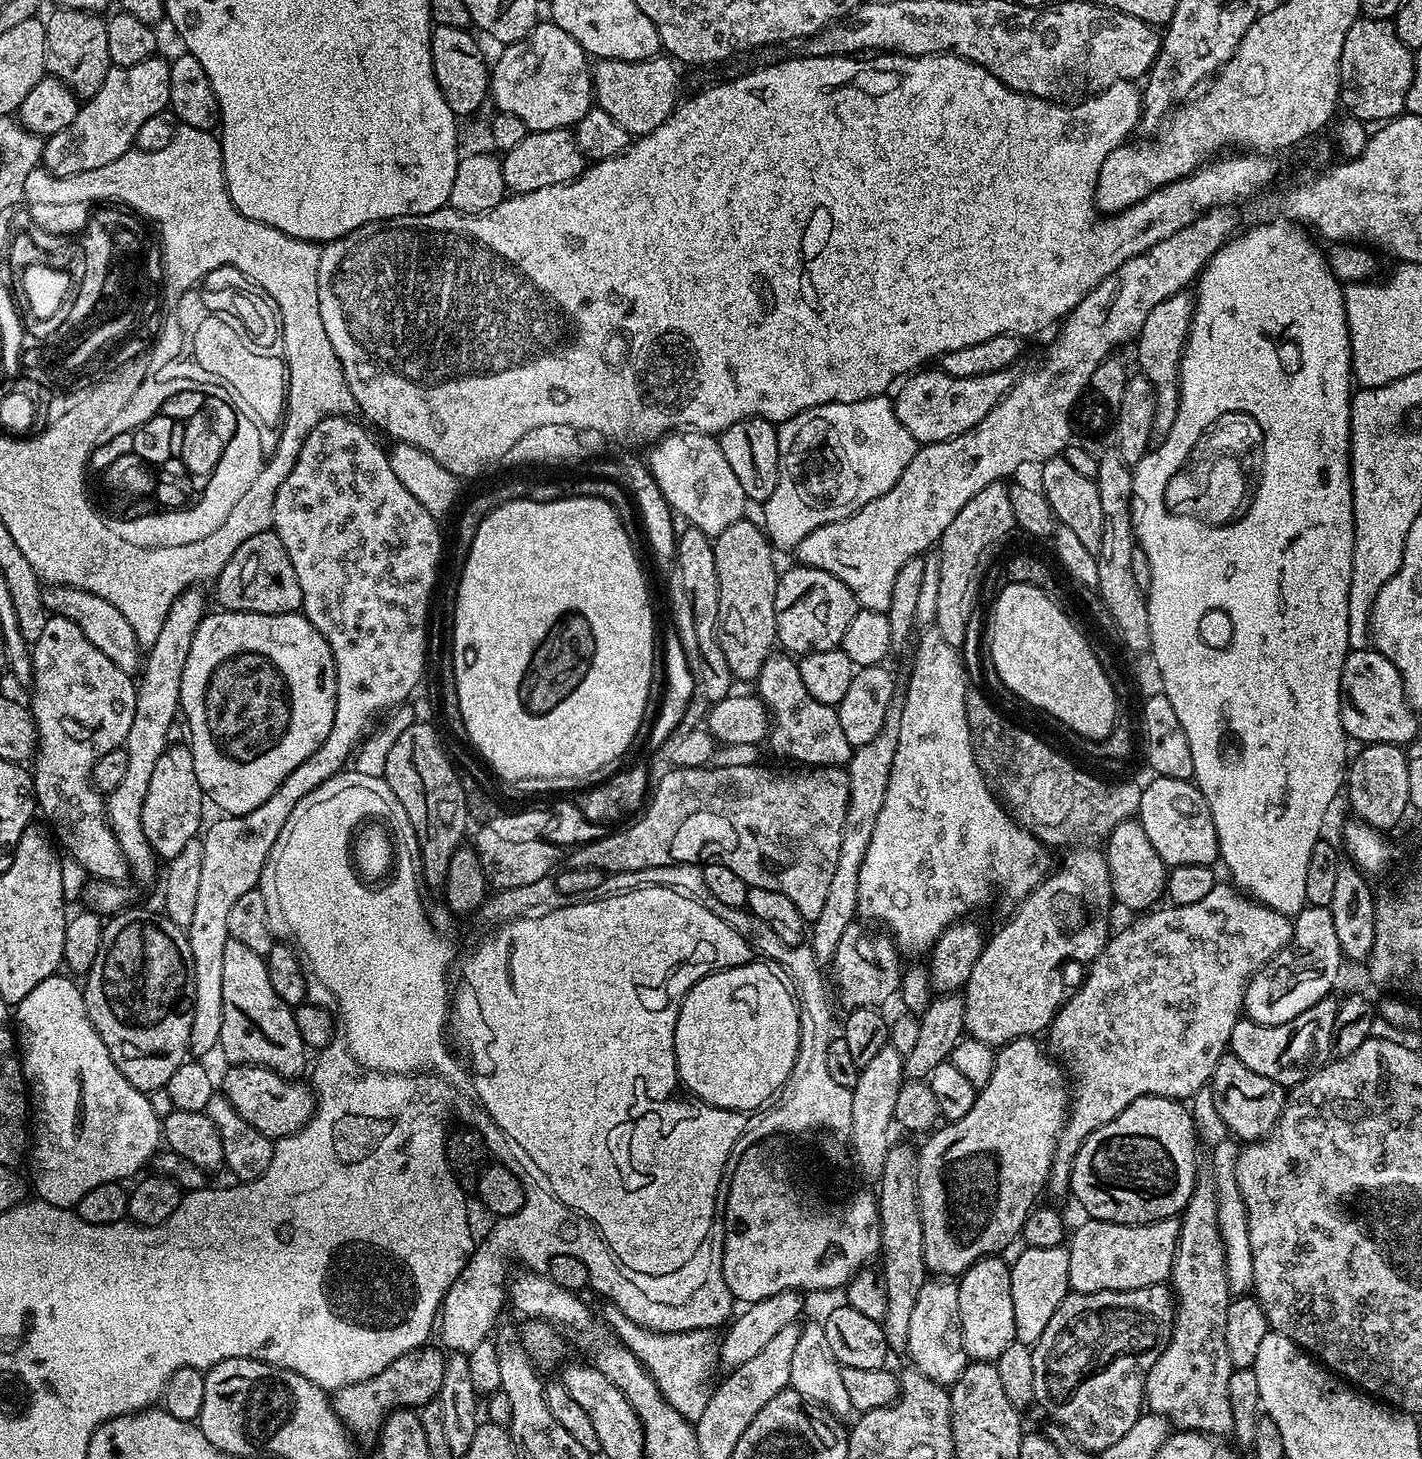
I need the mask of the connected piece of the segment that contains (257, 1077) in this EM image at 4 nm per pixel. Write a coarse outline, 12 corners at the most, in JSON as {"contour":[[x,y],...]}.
{"contour":[[257,1064],[224,1076],[222,1095],[262,1134],[292,1136],[316,1097]]}

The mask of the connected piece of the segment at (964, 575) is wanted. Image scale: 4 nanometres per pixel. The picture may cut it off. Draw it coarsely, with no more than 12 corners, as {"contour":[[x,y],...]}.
{"contour":[[978,490],[940,536],[935,628],[968,636],[980,559],[1016,528],[1010,494]]}

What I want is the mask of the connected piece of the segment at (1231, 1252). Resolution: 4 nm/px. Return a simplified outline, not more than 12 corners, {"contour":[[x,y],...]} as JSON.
{"contour":[[1235,1139],[1218,1141],[1210,1175],[1228,1291],[1252,1292],[1254,1254]]}

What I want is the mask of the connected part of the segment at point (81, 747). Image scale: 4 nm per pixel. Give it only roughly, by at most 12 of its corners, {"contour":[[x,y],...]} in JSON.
{"contour":[[74,622],[31,645],[32,791],[89,877],[128,863],[92,782],[136,684]]}

